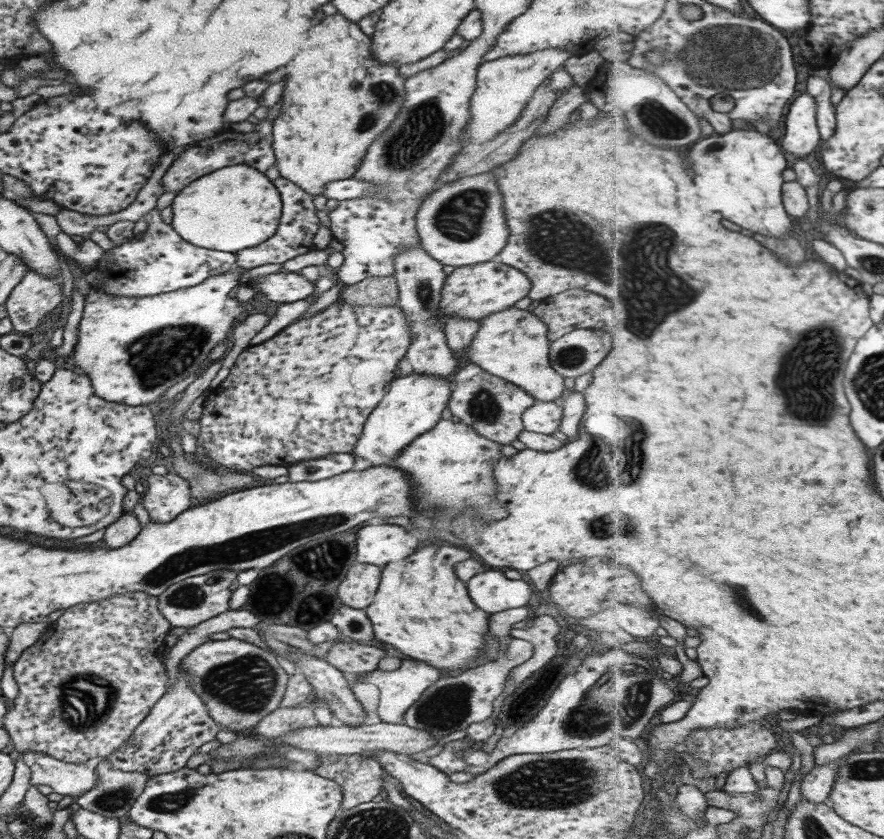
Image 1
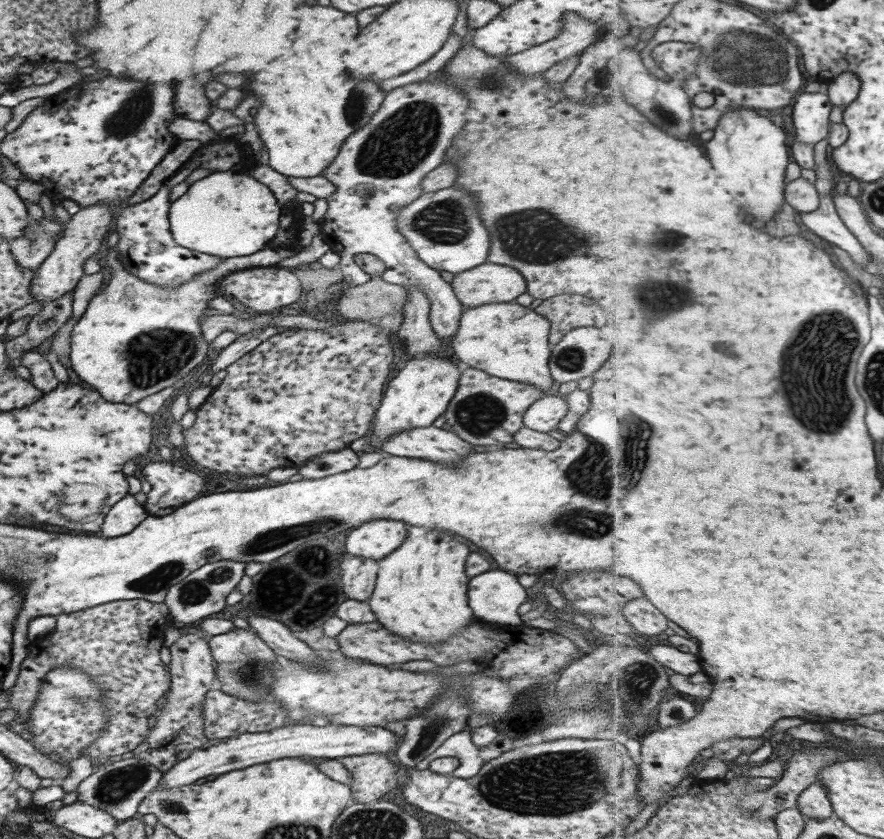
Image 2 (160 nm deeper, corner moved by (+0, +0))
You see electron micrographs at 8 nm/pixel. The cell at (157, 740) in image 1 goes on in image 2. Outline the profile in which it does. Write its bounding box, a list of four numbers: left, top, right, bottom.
[131,626,216,772]

